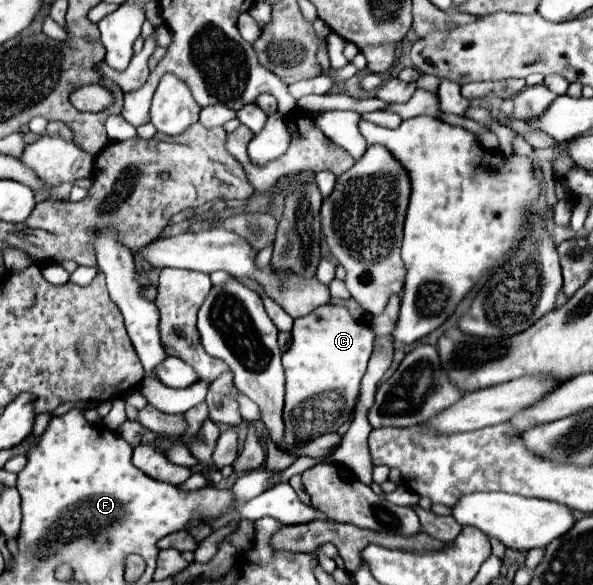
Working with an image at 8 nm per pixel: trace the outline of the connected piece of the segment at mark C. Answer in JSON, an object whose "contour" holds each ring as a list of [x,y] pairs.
{"contour":[[[325,304],[297,318],[293,344],[283,352],[285,366],[285,444],[301,446],[317,436],[337,432],[351,416],[361,378],[373,352],[375,334],[363,322],[353,320],[345,306]]]}

